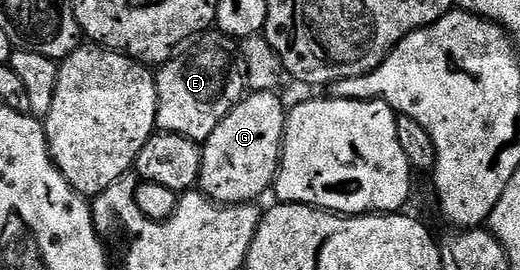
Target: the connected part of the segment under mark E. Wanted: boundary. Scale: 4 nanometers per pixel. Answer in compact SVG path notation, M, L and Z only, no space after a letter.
M207 31L197 38L196 44L198 46L191 53L179 52L157 70L156 126L163 133L175 133L184 139L204 143L212 135L212 131L216 131L219 123L232 112L234 106L242 100L244 96L244 73L236 57L236 62L234 62L234 57L230 54L229 45L232 45L232 41L225 33Z

